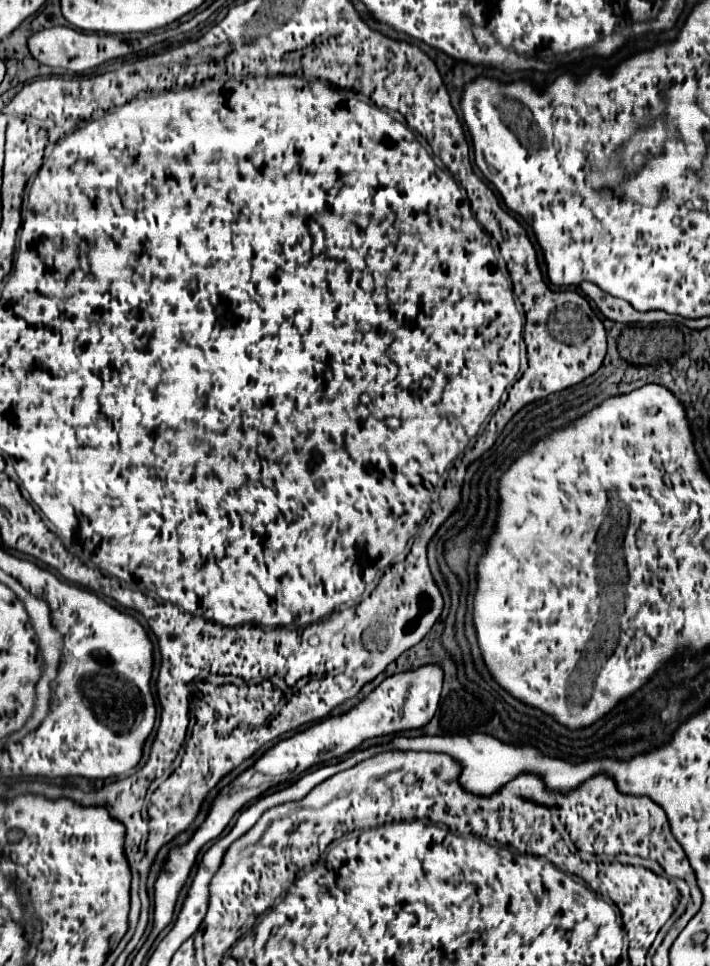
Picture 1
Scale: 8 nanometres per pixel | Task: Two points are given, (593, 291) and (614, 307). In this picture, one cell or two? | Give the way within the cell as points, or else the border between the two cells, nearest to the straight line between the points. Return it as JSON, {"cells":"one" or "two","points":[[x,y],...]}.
{"cells":"one","points":[[603,303]]}

